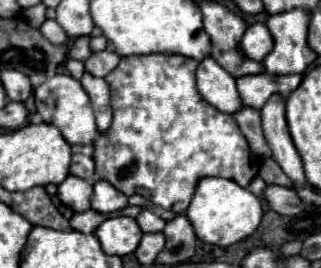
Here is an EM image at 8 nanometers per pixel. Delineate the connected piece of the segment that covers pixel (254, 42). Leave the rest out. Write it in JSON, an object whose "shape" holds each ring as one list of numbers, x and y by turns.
{"shape":[[254,23,246,29,246,33,240,41,240,47,248,59,262,61,272,51,272,43,274,41,272,41,268,27,262,23]]}

